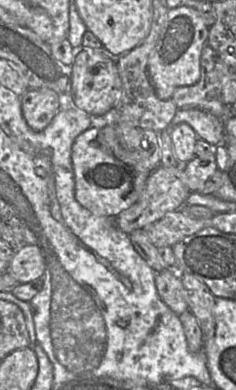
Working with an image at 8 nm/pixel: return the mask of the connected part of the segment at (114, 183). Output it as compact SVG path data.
M123 120L114 127L105 125L101 128L90 127L77 136L73 143L71 161L75 198L95 215L116 216L138 200L151 173L161 166L161 132L142 129Z

